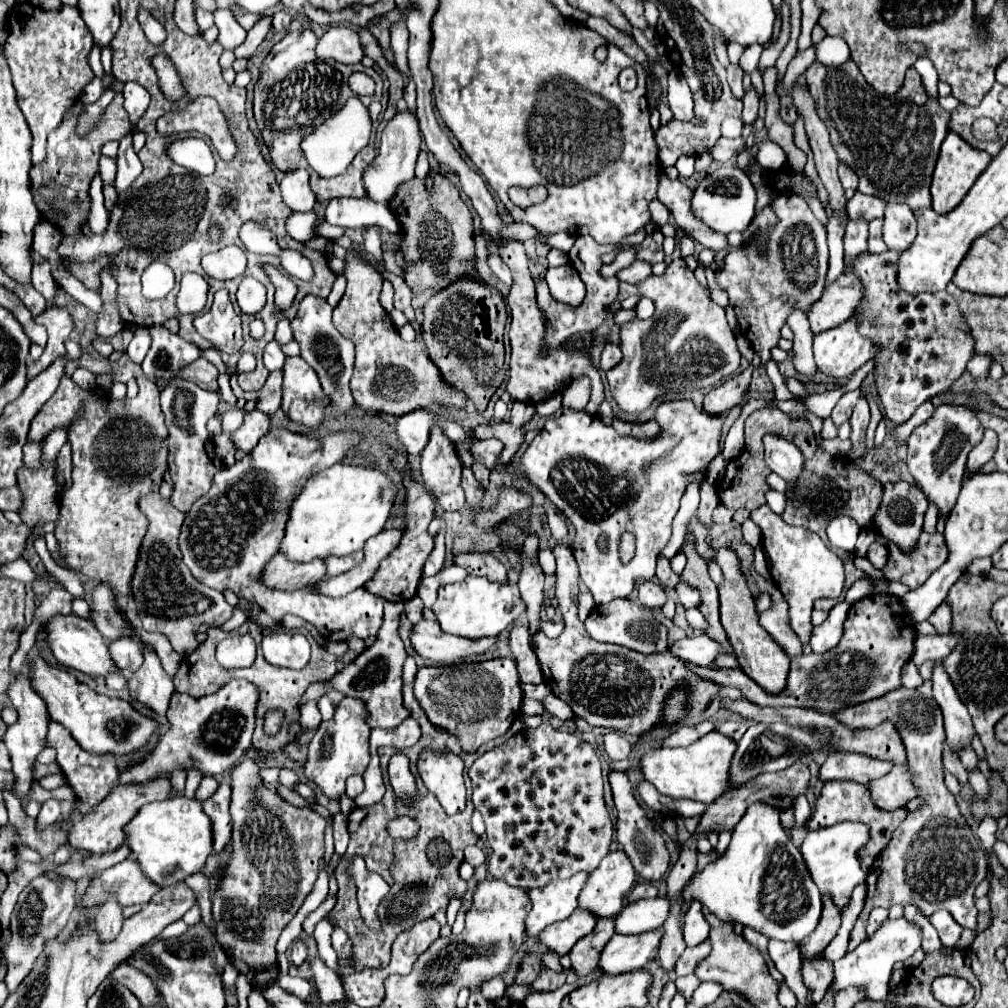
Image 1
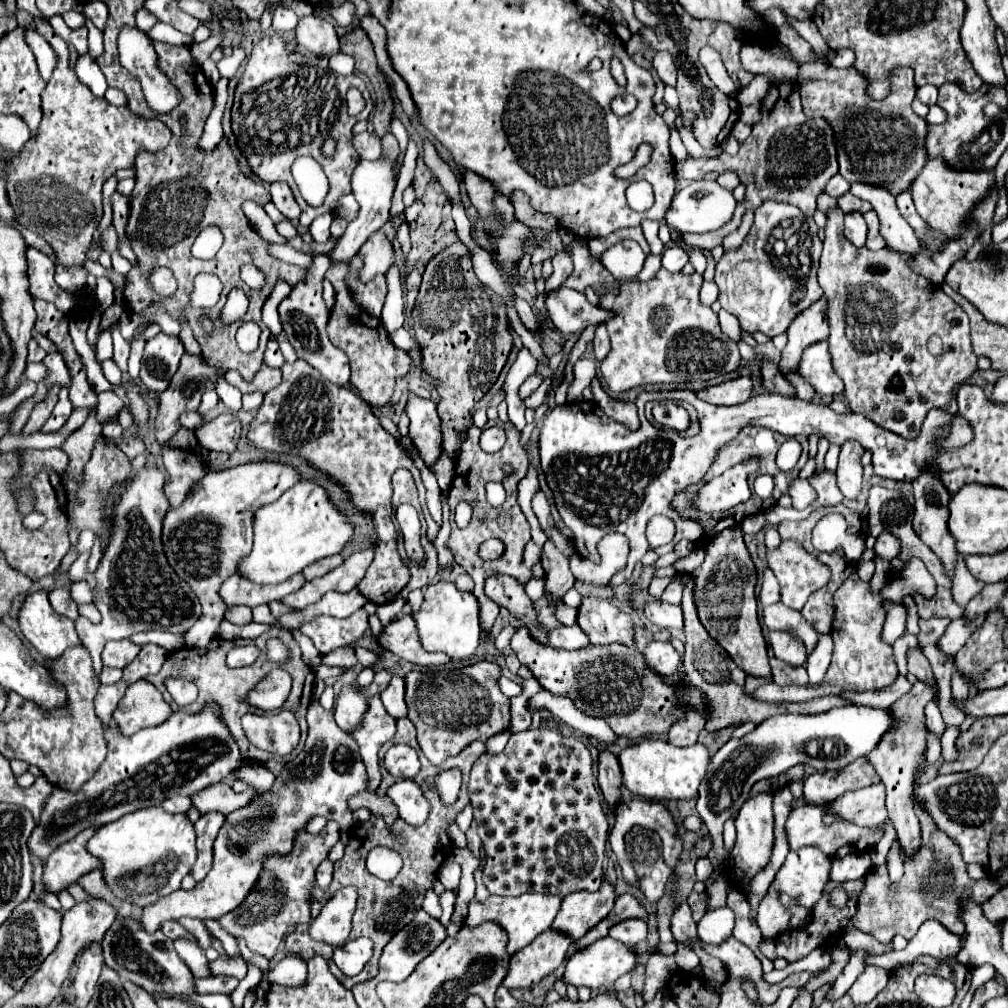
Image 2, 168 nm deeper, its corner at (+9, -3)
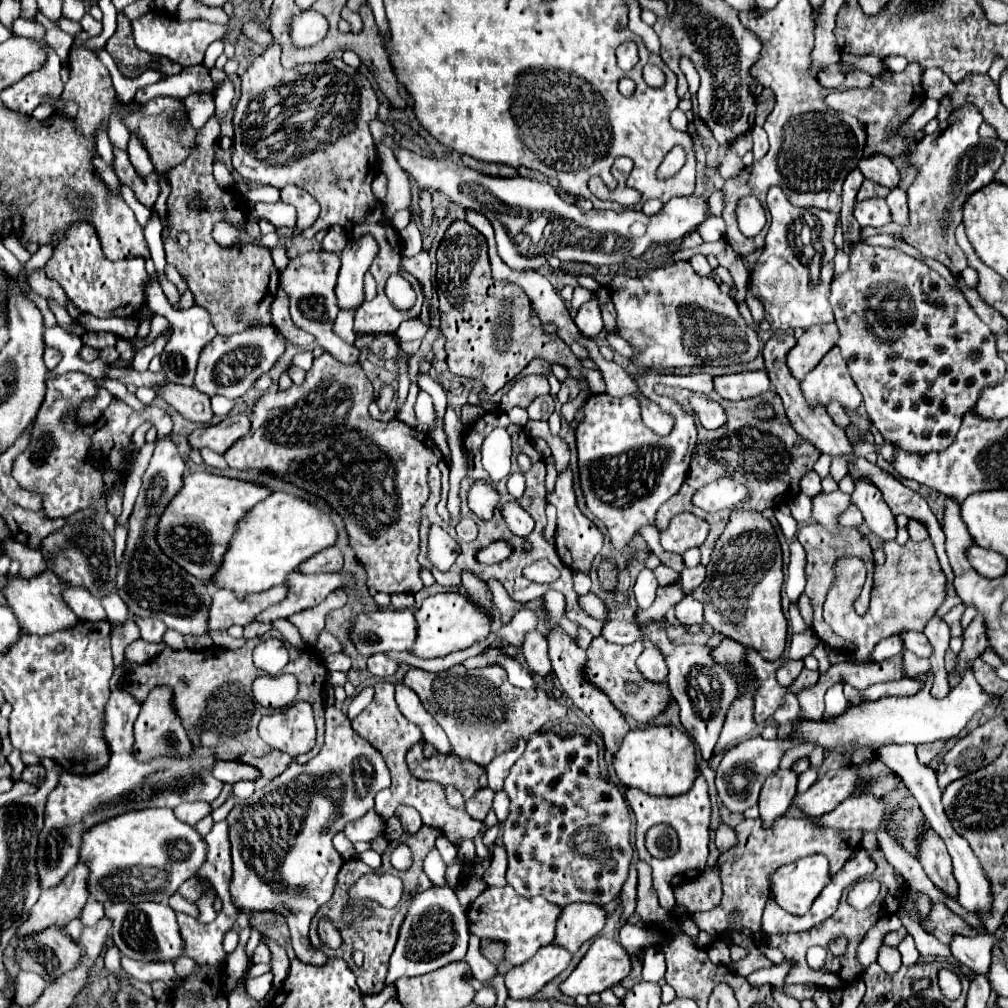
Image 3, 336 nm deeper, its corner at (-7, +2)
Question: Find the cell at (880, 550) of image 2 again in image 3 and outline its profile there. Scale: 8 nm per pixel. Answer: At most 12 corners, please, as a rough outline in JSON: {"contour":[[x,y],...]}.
{"contour":[[910,519],[910,539],[924,541],[928,537],[926,525]]}

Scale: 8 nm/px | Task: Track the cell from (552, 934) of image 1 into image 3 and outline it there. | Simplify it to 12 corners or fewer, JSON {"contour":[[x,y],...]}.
{"contour":[[558,945],[540,949],[524,969],[506,973],[512,999],[534,997],[570,965]]}

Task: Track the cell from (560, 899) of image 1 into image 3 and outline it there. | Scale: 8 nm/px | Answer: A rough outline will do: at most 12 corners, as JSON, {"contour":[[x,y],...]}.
{"contour":[[488,887],[468,907],[480,941],[504,943],[508,965],[552,943],[560,907]]}

